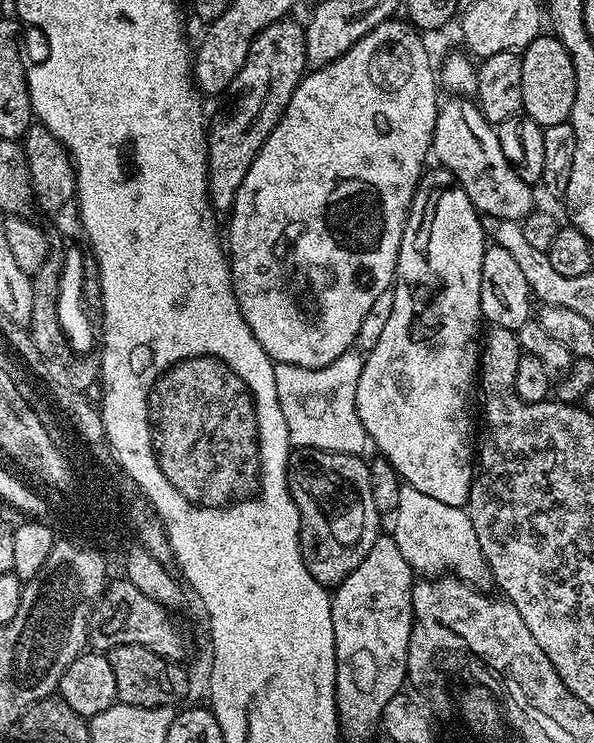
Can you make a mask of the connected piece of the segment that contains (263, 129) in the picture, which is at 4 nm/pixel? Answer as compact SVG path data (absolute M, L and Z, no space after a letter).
M285 18L268 24L254 38L250 50L246 54L246 62L242 70L230 82L226 93L228 104L210 122L208 136L208 196L211 207L216 211L228 213L233 209L234 198L240 189L258 150L265 144L266 138L272 133L274 126L284 113L285 106L290 102L296 87L306 75L308 59L306 58L306 46L304 45L303 23Z

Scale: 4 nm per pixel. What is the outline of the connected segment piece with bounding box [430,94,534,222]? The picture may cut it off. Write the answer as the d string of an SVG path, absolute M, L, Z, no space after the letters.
M455 94L447 97L449 100L441 99L436 110L436 125L432 131L432 146L430 149L433 157L440 159L444 168L449 168L456 175L455 183L464 189L464 193L470 198L476 211L485 217L494 220L523 221L532 215L533 185L527 184L510 166L506 154L502 154L502 146L498 142L498 134L495 127L489 124L487 118L480 113L479 107L471 99Z

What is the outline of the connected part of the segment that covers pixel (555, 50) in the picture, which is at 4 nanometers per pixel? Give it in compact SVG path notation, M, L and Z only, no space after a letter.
M541 34L522 49L522 109L523 115L538 122L543 129L565 123L574 110L576 97L576 71L574 62L551 34Z

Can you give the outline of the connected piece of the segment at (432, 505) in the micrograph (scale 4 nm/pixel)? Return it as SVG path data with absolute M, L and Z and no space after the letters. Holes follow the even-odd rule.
M404 484L399 490L399 502L392 519L393 540L413 571L424 576L436 576L452 569L460 579L471 584L489 579L488 565L478 546L473 523L464 508L448 506ZM450 566L453 568L449 568Z

